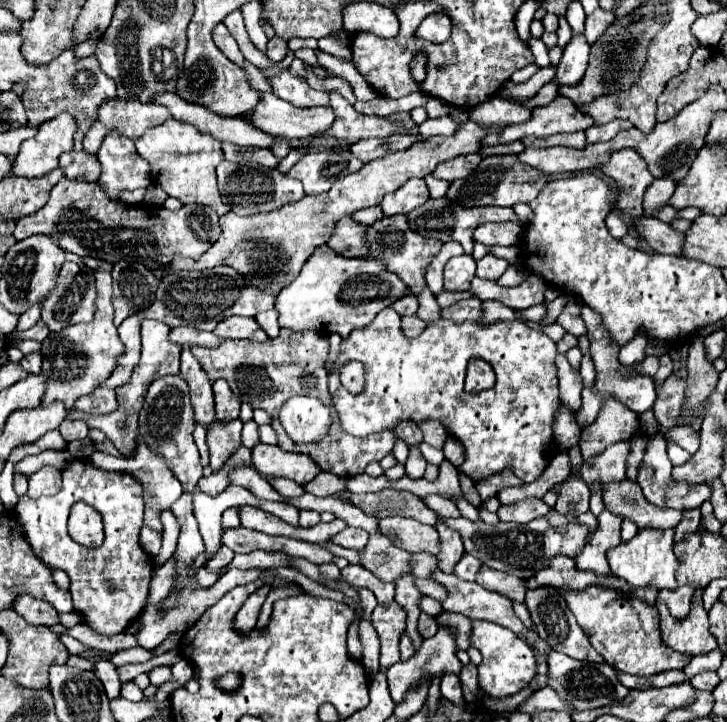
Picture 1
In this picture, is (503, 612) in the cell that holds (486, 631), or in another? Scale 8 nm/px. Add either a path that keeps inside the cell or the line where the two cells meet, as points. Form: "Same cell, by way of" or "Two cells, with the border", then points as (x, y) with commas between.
Two cells, with the border (473, 621), (493, 622), (508, 628), (508, 630), (517, 634), (522, 640), (525, 640), (528, 646), (535, 650), (537, 656)

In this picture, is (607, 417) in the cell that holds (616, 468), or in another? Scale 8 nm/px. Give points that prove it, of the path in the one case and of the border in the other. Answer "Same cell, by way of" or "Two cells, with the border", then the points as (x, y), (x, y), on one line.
Two cells, with the border (583, 463), (591, 466), (593, 461), (600, 454), (603, 454), (608, 446), (616, 442), (629, 441)

